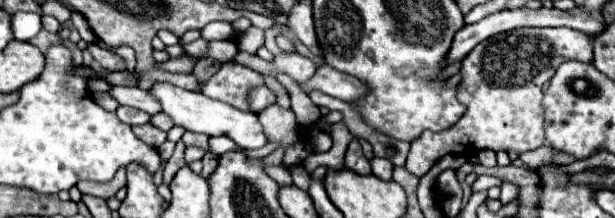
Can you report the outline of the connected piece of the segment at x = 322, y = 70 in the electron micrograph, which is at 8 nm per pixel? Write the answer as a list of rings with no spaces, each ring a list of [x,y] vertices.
[[[320,65],[312,79],[308,79],[308,83],[302,83],[300,89],[306,95],[310,95],[310,91],[320,91],[342,101],[354,101],[366,93],[364,83],[360,83],[356,77],[346,75],[342,71],[334,71],[328,65]]]

